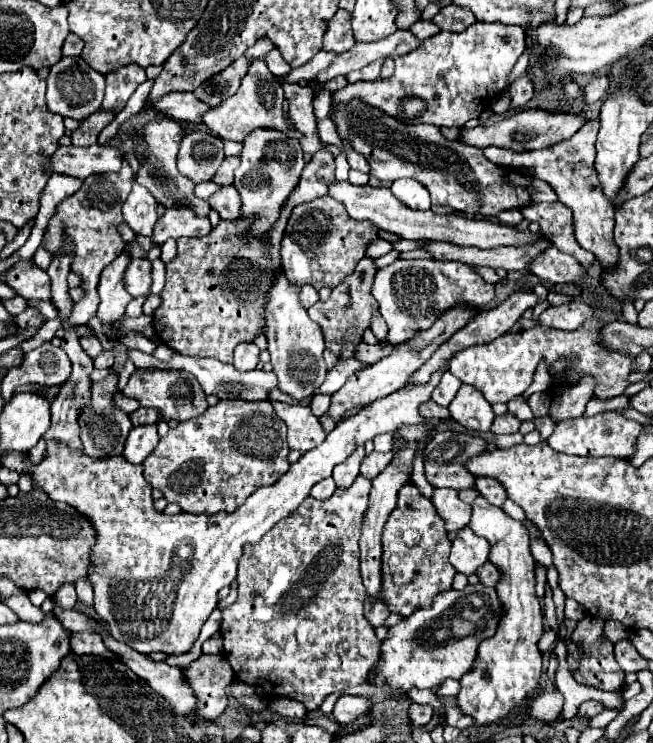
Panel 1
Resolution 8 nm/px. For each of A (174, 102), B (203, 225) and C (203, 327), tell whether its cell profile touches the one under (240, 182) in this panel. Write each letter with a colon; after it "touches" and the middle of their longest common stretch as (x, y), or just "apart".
A: apart
B: apart
C: touches (278, 214)

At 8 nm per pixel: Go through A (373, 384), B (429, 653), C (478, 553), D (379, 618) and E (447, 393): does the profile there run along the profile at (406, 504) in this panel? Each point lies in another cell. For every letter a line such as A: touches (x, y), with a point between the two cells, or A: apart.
A: apart
B: touches (431, 605)
C: touches (448, 558)
D: touches (385, 606)
E: apart

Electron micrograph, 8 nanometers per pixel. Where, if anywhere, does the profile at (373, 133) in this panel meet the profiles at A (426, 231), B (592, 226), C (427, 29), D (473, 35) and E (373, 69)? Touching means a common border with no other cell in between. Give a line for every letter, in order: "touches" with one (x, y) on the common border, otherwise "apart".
A: touches (475, 216)
B: touches (501, 165)
C: apart
D: touches (386, 113)
E: apart

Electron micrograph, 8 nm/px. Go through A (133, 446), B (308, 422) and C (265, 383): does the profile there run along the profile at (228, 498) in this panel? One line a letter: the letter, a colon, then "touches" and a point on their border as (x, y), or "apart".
A: touches (151, 451)
B: touches (283, 422)
C: touches (243, 398)

